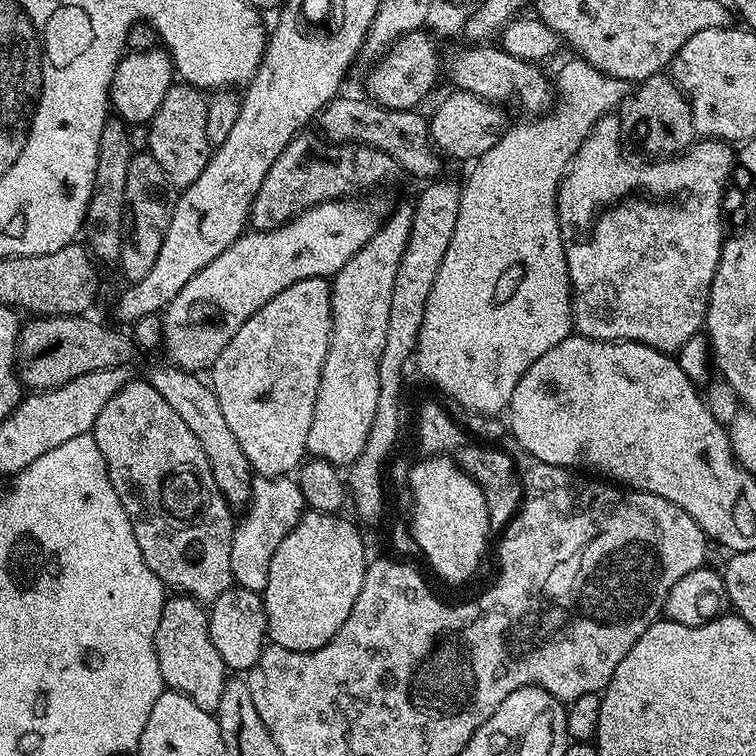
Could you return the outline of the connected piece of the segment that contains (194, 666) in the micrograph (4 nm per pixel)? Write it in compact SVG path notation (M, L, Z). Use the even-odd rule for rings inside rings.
M169 595L162 606L162 618L158 618L154 646L165 689L186 694L190 702L195 702L200 709L215 714L218 702L222 702L222 690L230 672L222 662L222 654L214 650L214 642L210 642L205 605L191 596Z

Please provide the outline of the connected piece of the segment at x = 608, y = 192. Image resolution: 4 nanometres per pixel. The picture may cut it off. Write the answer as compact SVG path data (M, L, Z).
M609 114L604 116L593 126L588 137L584 139L583 145L574 157L574 163L570 168L570 178L561 180L560 187L556 190L556 213L560 215L560 233L562 234L562 242L564 243L564 253L566 254L566 266L568 267L568 282L572 293L572 323L575 331L582 336L589 336L592 340L637 340L640 344L650 346L659 352L676 354L680 348L692 336L697 335L704 328L704 319L706 318L706 310L708 309L708 299L710 298L710 286L714 282L714 274L718 270L718 262L720 261L720 251L726 239L726 216L722 211L724 207L724 193L730 183L730 177L734 171L734 148L731 143L723 140L713 140L711 138L700 138L693 143L692 147L687 149L683 154L677 154L671 158L656 158L648 164L635 164L632 160L624 157L624 148L620 145L620 124L615 120L615 115Z

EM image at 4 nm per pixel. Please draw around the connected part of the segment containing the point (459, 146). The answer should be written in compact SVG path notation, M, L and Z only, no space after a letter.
M452 90L452 93L441 102L428 124L428 135L437 152L445 157L453 156L456 160L468 160L475 162L479 160L498 138L510 126L510 119L503 112L499 103L483 100L469 92Z

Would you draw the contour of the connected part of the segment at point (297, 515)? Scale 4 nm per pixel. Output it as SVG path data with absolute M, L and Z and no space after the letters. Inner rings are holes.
M291 475L262 476L252 481L252 499L243 509L244 517L235 521L230 542L230 570L235 587L245 588L251 592L263 593L266 582L270 578L270 558L274 558L274 550L278 550L278 542L290 532L306 511L299 483Z

